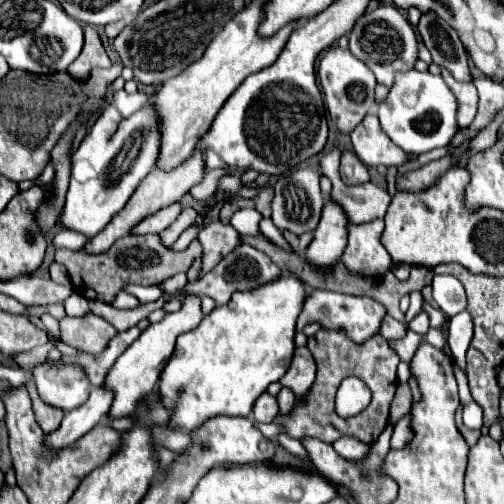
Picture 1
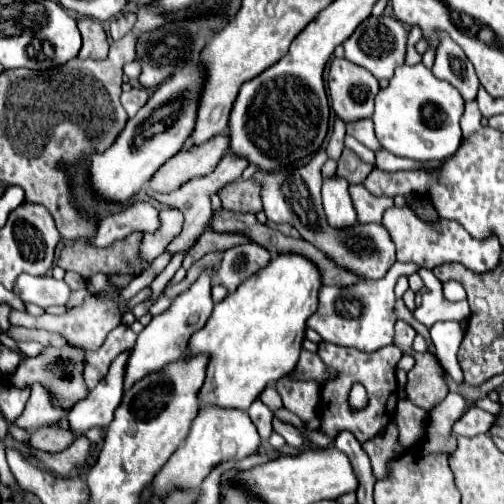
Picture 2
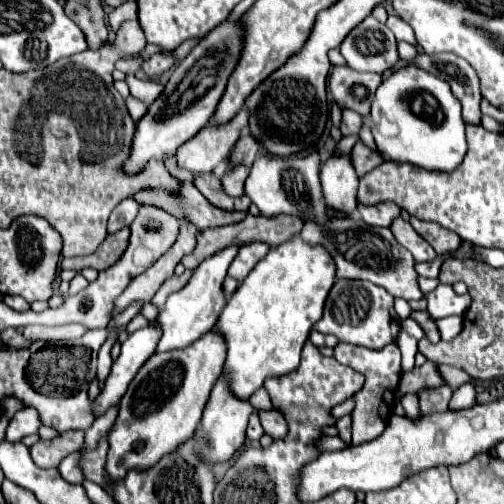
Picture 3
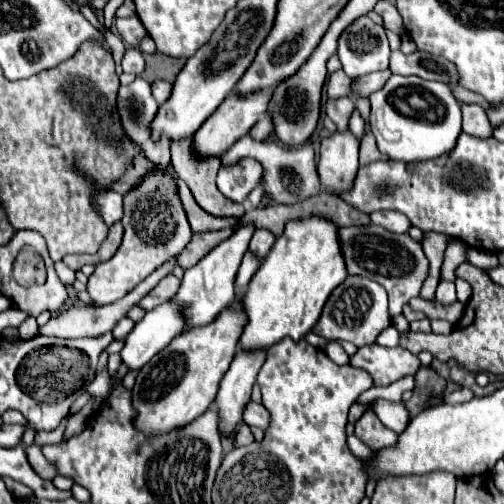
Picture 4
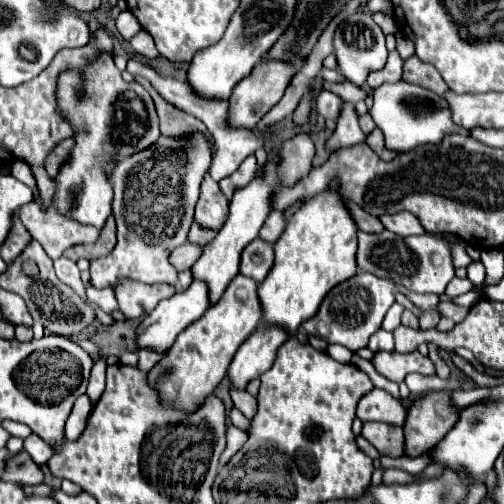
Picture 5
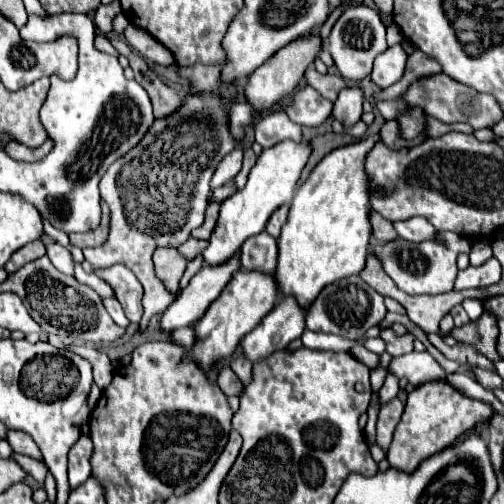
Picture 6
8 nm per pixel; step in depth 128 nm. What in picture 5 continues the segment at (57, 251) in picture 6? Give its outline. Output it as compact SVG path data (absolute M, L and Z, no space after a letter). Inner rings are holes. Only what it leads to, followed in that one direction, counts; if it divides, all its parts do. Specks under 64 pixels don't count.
M60 256L60 258L56 260L56 274L58 274L58 278L60 278L64 284L68 284L70 288L74 288L74 290L86 300L86 294L84 294L86 288L84 288L82 280L80 280L80 270L78 270L76 262L68 260L66 256Z

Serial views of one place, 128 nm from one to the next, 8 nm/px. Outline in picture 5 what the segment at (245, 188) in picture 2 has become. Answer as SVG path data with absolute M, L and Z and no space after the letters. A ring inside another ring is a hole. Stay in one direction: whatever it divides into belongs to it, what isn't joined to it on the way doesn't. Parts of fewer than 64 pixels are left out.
M134 76L134 80L144 84L144 88L148 88L148 92L156 104L156 112L160 116L160 132L164 136L178 138L178 136L186 136L188 132L194 132L194 130L206 132L206 126L200 120L196 120L192 114L188 114L180 108L172 108L172 104L166 104L166 100L152 88L152 84L144 76ZM206 174L200 188L200 200L196 206L196 224L202 228L218 230L228 216L228 200L220 192L218 184Z

